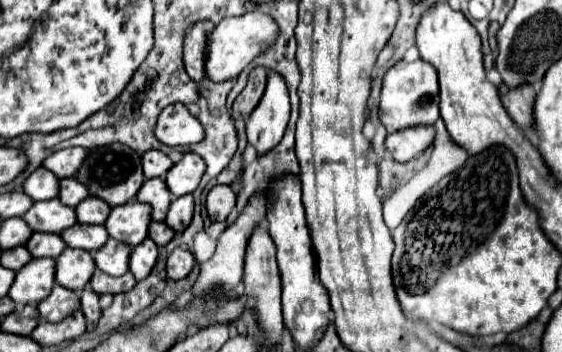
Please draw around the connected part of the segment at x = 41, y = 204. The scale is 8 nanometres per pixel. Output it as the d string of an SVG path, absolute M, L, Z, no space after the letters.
M47 199L37 201L23 219L31 225L33 231L49 231L49 233L61 233L77 223L75 207L63 205L59 199Z

